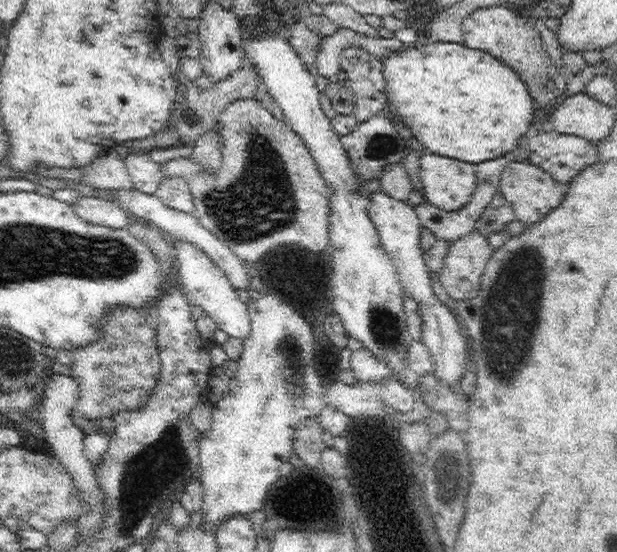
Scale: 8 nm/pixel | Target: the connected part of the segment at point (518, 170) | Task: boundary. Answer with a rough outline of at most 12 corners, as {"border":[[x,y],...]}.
{"border":[[520,161],[499,187],[524,226],[567,195],[551,173]]}

